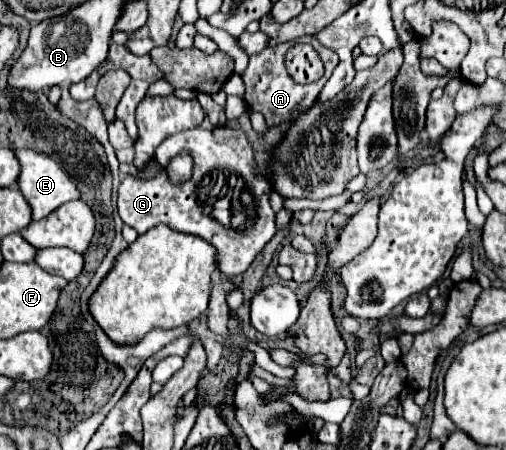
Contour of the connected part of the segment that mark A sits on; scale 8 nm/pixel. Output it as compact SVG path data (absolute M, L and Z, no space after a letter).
M306 36L306 38L302 38L302 42L318 48L318 54L320 54L320 58L322 58L322 62L326 66L326 74L324 74L324 78L318 80L318 84L298 84L298 82L294 82L290 78L290 74L286 72L286 66L284 66L284 56L286 56L290 44L270 46L266 50L262 50L260 54L250 56L248 68L242 72L242 80L246 84L246 104L248 104L250 110L260 112L266 118L268 126L278 126L282 122L294 122L304 110L308 110L316 102L324 82L330 78L332 70L338 64L338 56L332 50L324 48L314 36Z

